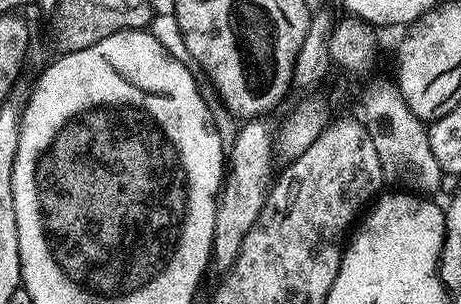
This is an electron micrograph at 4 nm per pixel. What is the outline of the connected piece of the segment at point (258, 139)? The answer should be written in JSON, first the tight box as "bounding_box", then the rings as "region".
{"bounding_box":[209,120,273,276],"region":[[[247,120],[242,123],[243,127],[235,134],[235,143],[229,146],[229,165],[225,170],[225,181],[219,191],[219,202],[215,206],[215,227],[213,228],[213,244],[211,245],[211,260],[209,263],[212,271],[216,270],[219,276],[226,275],[234,266],[243,241],[249,232],[257,224],[263,206],[267,202],[269,187],[273,182],[271,174],[271,142],[273,146],[273,134],[271,138],[271,126],[267,120]]]}

